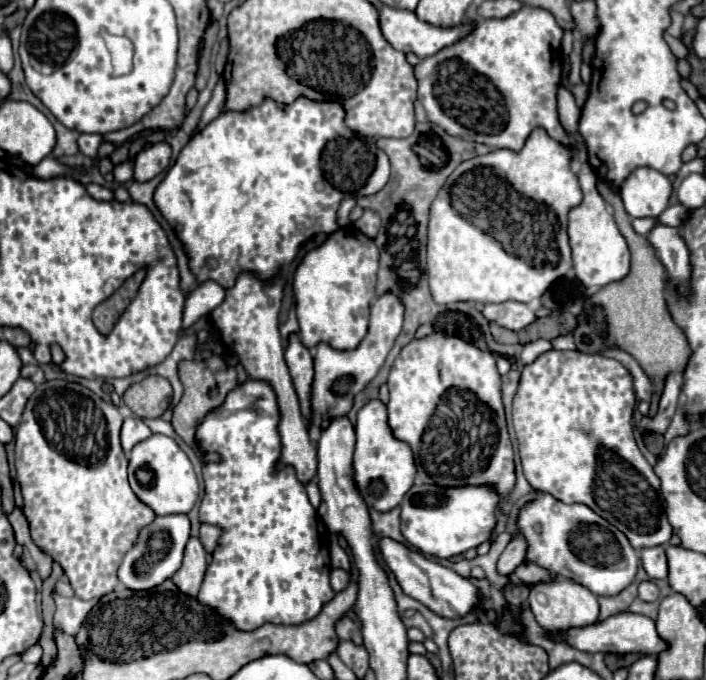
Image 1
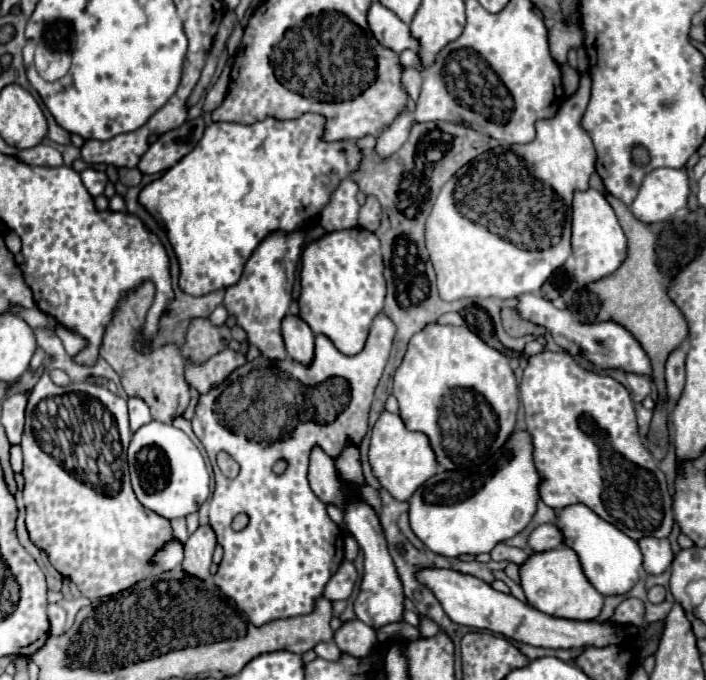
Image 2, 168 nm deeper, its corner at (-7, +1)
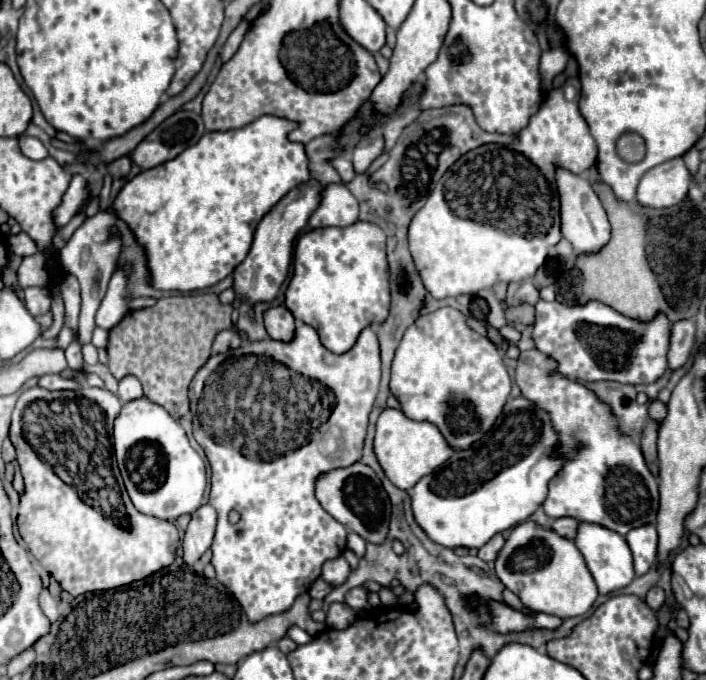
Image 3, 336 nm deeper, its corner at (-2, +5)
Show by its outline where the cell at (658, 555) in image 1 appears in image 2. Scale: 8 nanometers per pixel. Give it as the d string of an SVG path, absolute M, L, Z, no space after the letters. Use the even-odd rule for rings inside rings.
M641 538L639 548L643 552L643 568L647 574L661 574L673 562L673 552L667 538Z

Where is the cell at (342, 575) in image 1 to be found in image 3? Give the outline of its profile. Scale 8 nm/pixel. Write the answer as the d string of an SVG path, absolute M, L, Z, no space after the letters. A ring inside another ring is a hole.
M338 556L334 560L328 560L322 566L322 580L328 582L332 588L342 586L346 582L348 574L350 574L350 566L348 566L348 562L342 556Z

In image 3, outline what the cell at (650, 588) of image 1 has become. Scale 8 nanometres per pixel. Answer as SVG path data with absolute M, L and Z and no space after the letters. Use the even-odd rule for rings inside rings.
M652 586L646 594L646 604L652 608L652 610L658 610L664 602L664 590L660 586Z

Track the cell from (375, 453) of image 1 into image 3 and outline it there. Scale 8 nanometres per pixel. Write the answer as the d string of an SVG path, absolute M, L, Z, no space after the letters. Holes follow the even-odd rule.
M386 408L376 422L374 454L382 470L386 472L388 480L400 490L410 490L420 478L424 478L426 474L434 472L440 464L444 464L454 454L454 450L446 444L446 440L442 438L434 424L408 420L400 410Z

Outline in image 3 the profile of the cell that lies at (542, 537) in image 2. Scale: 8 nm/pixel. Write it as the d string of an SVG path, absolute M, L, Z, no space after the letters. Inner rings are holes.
M556 518L548 528L554 530L556 534L568 538L568 540L574 540L576 526L578 526L578 520L576 518Z

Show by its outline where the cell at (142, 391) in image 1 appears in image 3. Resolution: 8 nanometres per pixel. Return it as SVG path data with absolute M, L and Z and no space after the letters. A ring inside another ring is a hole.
M216 294L170 296L150 308L132 310L110 330L108 368L116 380L136 376L144 386L144 396L178 420L188 412L190 380L210 358L216 334L232 328L230 314L232 306L222 306Z

